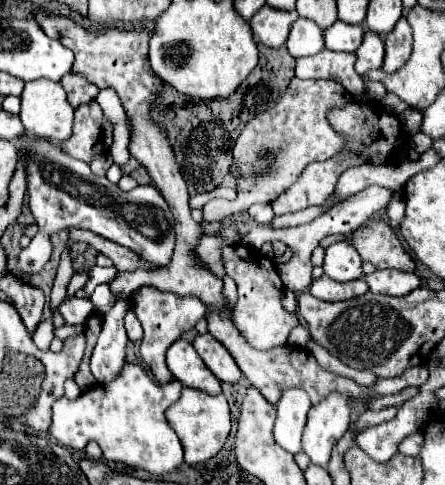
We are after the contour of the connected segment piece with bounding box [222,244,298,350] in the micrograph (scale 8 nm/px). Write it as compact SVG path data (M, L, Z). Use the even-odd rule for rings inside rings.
M234 244L222 250L224 254L224 266L230 278L236 280L238 284L238 302L232 310L232 318L238 326L238 330L242 330L244 338L260 350L270 350L274 346L284 346L288 340L290 330L298 324L296 314L288 314L282 304L282 298L285 290L276 266L266 260L258 250L250 250L242 244Z

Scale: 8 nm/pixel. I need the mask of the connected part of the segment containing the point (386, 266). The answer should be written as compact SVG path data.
M376 220L376 222L368 222L366 228L360 228L352 234L352 246L358 250L358 254L362 256L362 260L372 262L376 268L380 270L404 270L404 272L414 272L416 264L412 260L412 256L404 250L402 242L398 240L398 236L392 232L392 228L388 228L384 222Z

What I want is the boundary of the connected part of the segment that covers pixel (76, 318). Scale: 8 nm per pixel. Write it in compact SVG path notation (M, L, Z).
M78 298L64 300L60 306L60 314L66 320L66 324L84 324L92 310L94 306L90 300L78 300Z

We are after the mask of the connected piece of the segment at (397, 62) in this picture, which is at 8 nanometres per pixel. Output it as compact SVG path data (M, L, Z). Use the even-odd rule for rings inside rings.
M404 18L398 20L394 30L390 34L386 34L384 42L386 42L386 56L384 56L382 70L390 74L390 72L396 72L398 68L402 68L406 64L406 60L410 58L410 54L412 54L410 24Z

